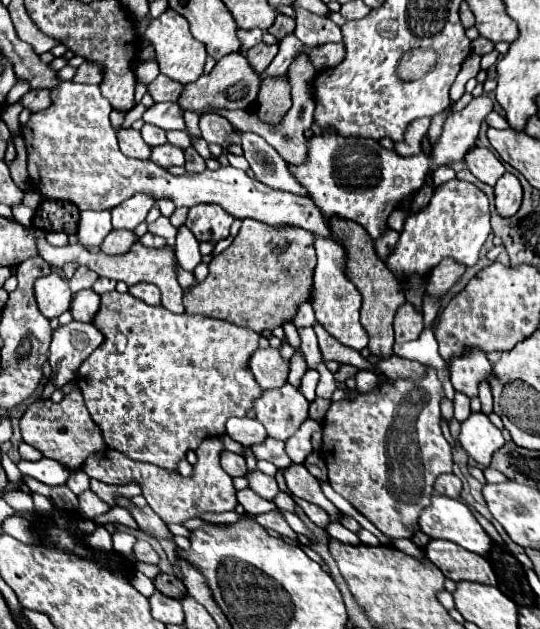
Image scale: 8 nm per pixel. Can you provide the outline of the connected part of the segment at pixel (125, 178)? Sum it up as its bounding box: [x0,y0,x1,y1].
[21,81,329,237]

